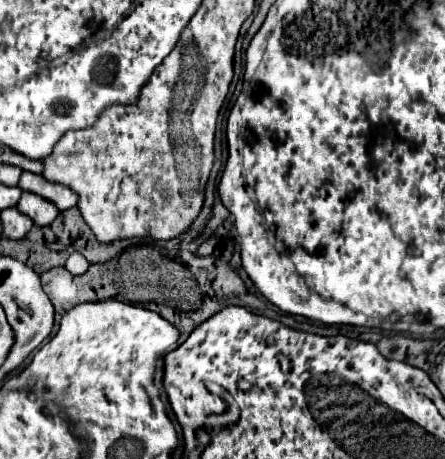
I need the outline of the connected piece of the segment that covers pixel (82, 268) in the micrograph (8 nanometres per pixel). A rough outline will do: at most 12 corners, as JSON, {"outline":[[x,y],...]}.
{"outline":[[80,252],[66,260],[70,274],[84,274],[90,266]]}

